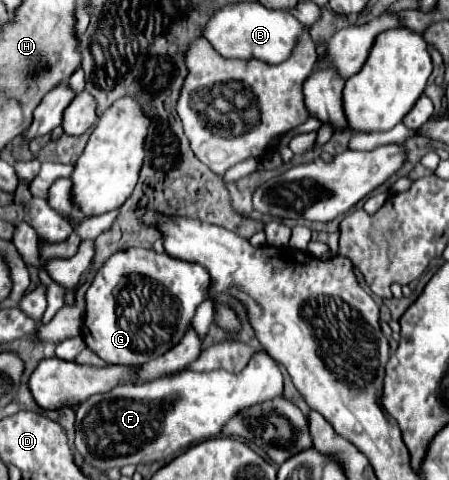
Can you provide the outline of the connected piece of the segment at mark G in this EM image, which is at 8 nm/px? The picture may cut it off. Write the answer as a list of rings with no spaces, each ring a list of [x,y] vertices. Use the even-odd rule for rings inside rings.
[[[152,248],[116,252],[86,290],[84,342],[108,364],[142,366],[174,348],[194,318],[194,310],[210,298],[210,274],[204,266],[158,254]]]

